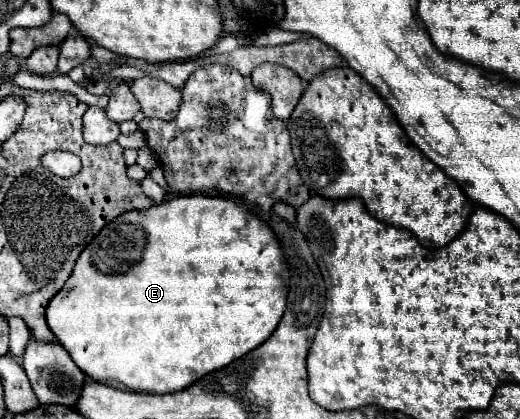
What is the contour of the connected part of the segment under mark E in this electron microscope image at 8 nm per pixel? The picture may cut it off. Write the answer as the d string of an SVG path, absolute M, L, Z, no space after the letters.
M184 195L174 197L170 201L152 205L144 211L128 211L110 221L96 237L90 241L84 251L80 253L72 275L64 283L64 287L52 297L52 303L48 303L46 309L46 323L50 331L54 333L56 341L68 351L72 361L82 369L86 377L90 377L96 383L108 385L112 389L120 391L136 391L136 393L176 393L180 389L186 389L196 379L226 367L228 363L240 359L242 355L250 353L258 345L262 345L276 329L276 325L282 319L282 313L286 310L286 291L289 281L289 269L286 257L282 255L282 249L274 237L274 233L256 217L252 215L244 205L224 199L224 197L206 197L206 195Z

